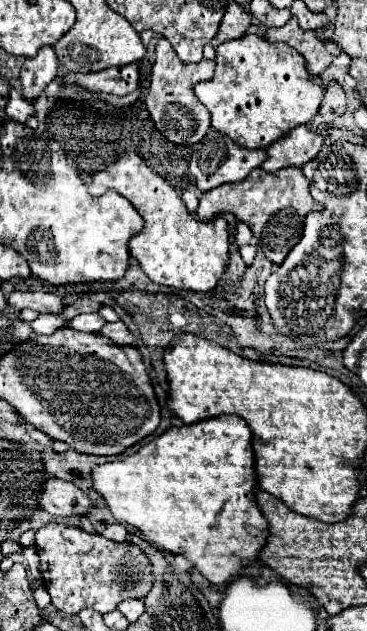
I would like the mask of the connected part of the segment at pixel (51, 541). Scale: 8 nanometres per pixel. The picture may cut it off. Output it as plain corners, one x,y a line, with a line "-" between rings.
45,525
37,533
41,575
57,611
77,615
89,607
99,613
113,611
125,599
143,599
153,587
153,565
145,551
133,543
109,541
71,525

